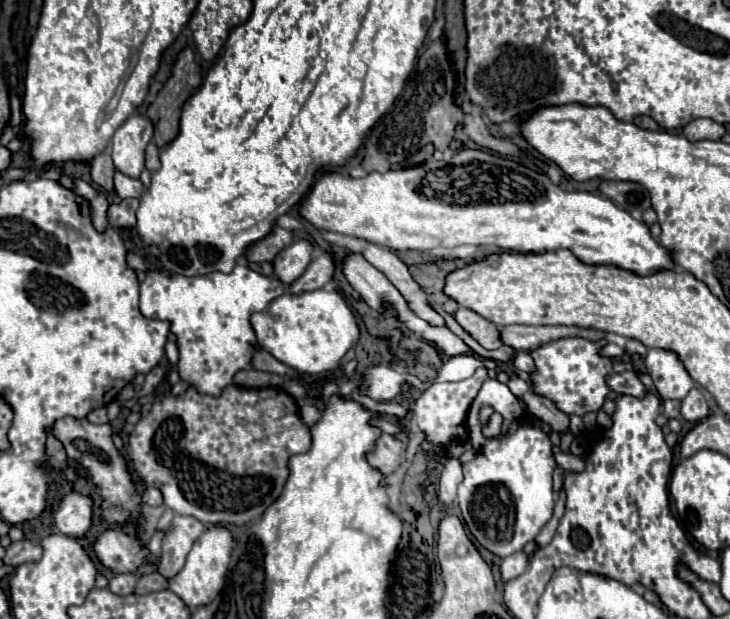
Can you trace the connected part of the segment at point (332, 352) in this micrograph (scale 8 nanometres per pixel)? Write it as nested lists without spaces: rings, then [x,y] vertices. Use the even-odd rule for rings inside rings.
[[[317,289],[299,295],[283,293],[271,303],[271,311],[279,315],[279,321],[273,321],[267,313],[255,313],[251,317],[257,343],[275,359],[301,373],[321,373],[337,367],[341,357],[357,345],[361,335],[351,307],[337,291]]]

